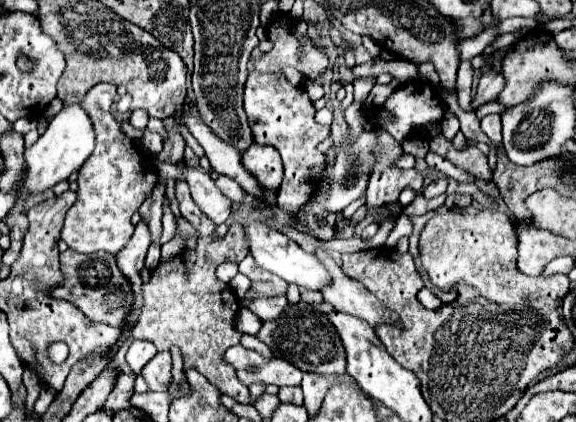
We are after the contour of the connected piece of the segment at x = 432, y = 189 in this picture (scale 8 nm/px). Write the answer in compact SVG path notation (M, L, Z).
M437 179L437 181L431 181L431 183L421 191L421 195L423 195L425 199L433 199L433 197L437 197L437 195L443 195L445 189L447 189L447 181L445 181L445 179Z

